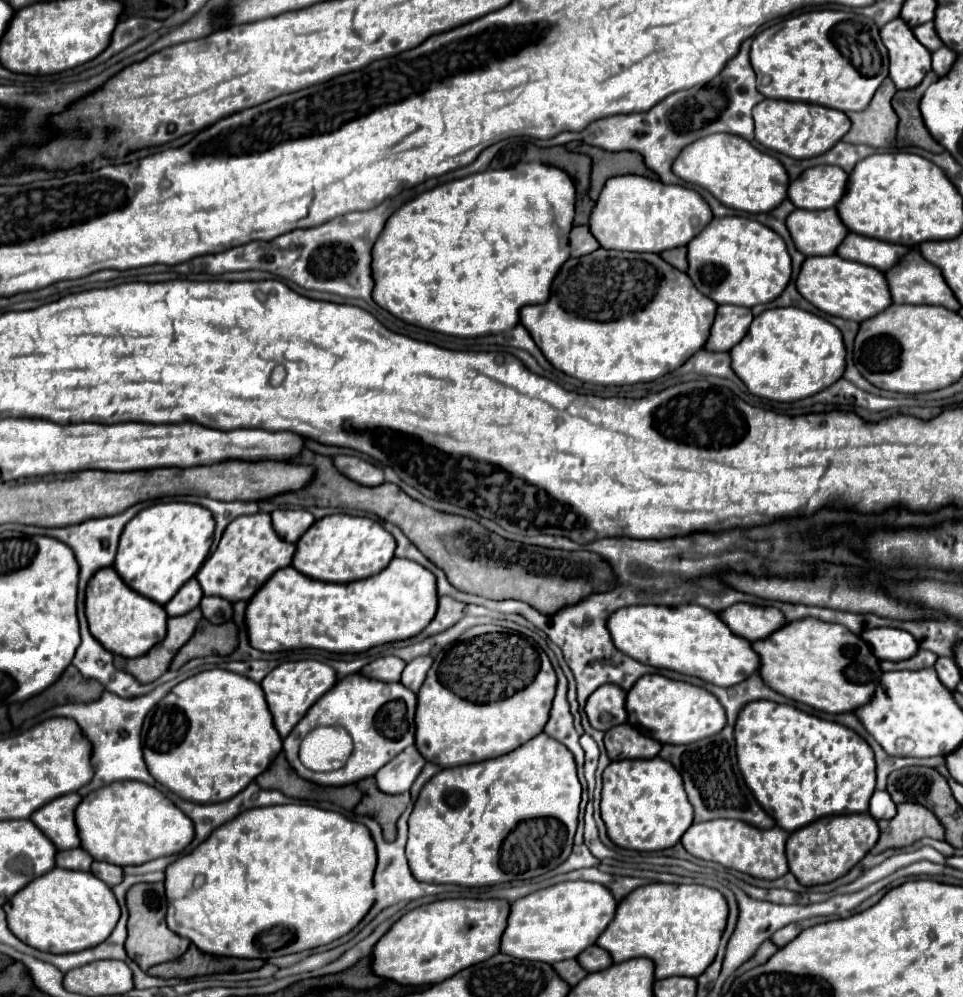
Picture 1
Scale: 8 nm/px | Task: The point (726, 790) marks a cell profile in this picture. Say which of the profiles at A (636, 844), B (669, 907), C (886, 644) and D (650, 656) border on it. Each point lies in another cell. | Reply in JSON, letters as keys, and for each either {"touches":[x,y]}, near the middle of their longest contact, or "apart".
{"A":{"touches":[682,784]},"B":"apart","C":"apart","D":"apart"}

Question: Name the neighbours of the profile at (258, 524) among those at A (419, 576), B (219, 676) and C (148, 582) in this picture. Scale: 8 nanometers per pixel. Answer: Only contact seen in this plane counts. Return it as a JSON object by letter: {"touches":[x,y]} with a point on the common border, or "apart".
{"A":{"touches":[267,580]},"B":"apart","C":{"touches":[200,567]}}

